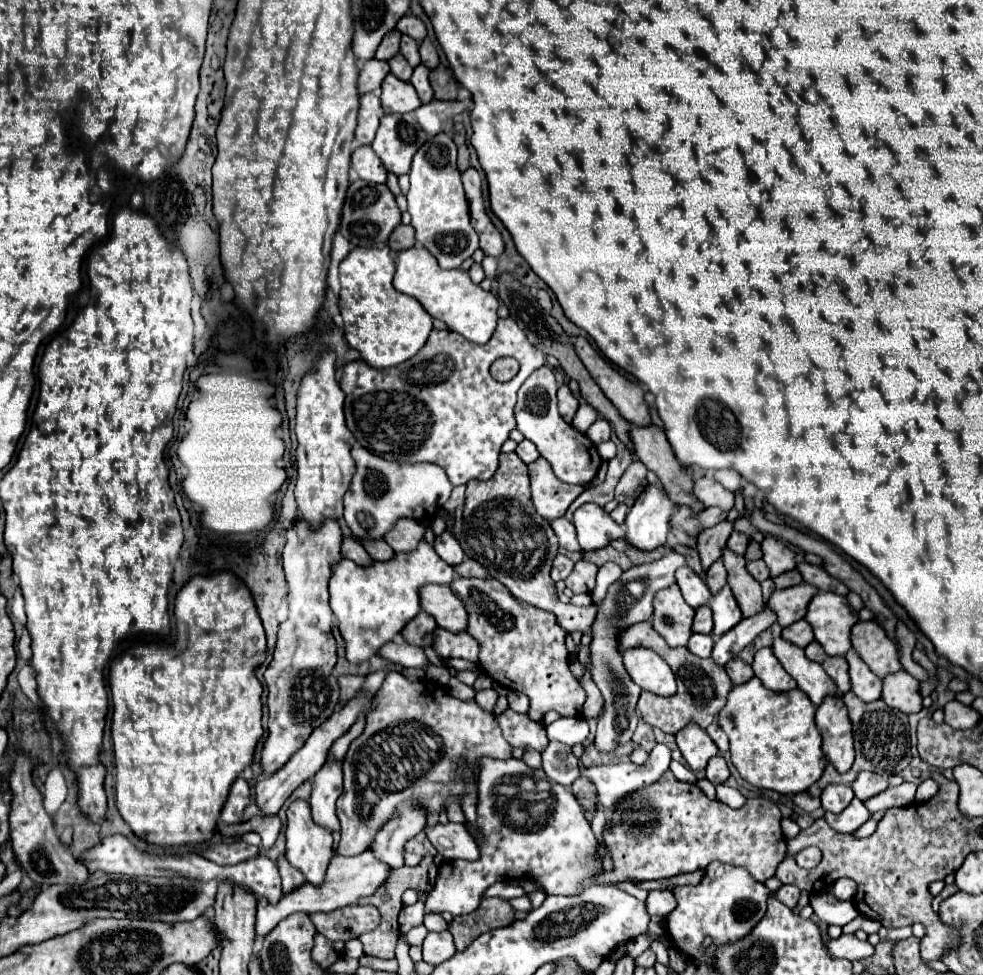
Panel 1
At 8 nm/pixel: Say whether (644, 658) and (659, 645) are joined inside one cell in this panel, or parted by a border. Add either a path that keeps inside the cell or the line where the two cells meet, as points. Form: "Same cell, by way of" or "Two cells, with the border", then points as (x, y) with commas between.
Two cells, with the border (622, 651), (636, 647), (650, 648), (659, 654), (661, 658), (668, 661), (676, 678), (676, 692), (673, 696), (663, 697)

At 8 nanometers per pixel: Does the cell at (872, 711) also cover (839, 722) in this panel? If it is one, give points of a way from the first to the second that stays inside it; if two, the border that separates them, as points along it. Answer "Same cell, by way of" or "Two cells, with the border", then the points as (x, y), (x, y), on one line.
Two cells, with the border (841, 696), (847, 705), (853, 727), (853, 736), (856, 738), (856, 758), (854, 764), (847, 773), (841, 774)

